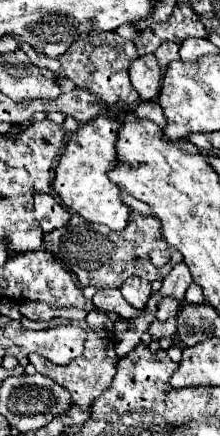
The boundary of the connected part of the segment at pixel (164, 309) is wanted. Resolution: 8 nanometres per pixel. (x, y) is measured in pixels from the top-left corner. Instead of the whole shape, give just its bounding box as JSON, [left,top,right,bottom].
[156,298,180,320]

